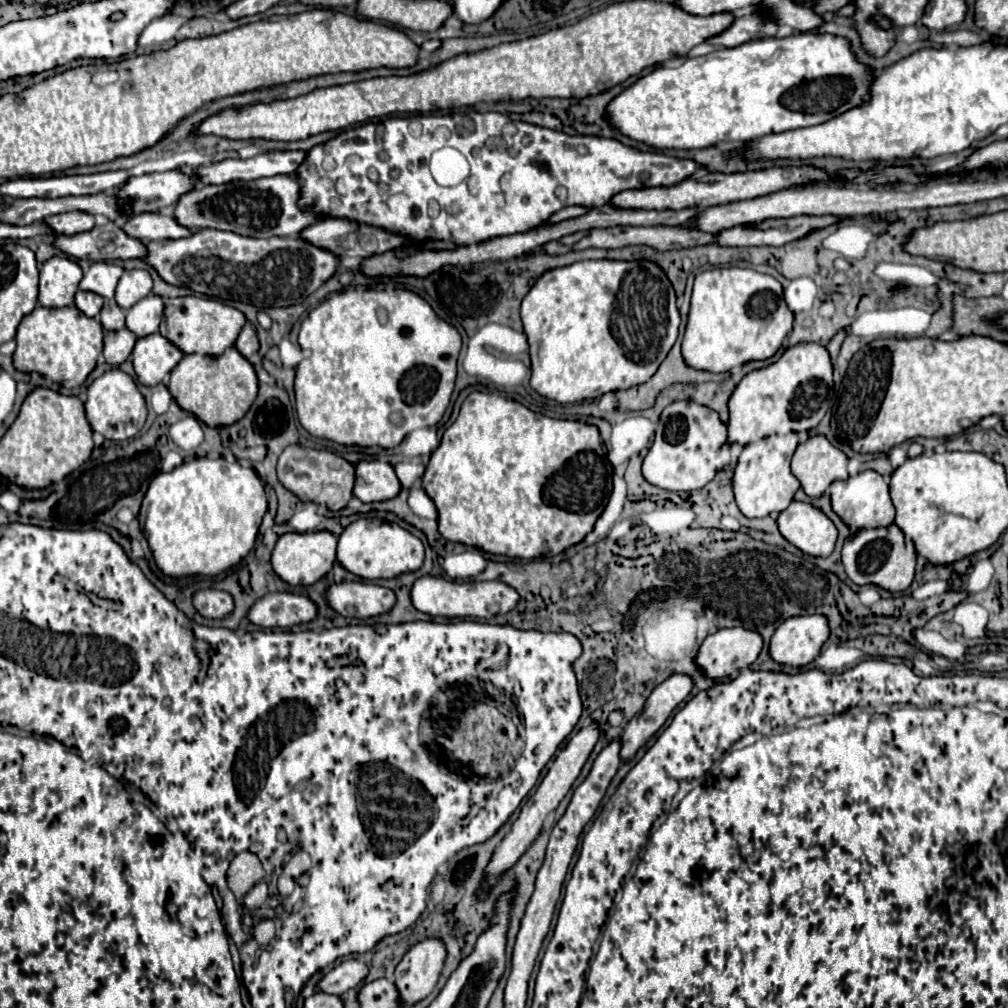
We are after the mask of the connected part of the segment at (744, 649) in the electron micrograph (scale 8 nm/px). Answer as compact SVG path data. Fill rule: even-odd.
M744 627L720 629L704 639L696 663L710 679L722 679L750 667L758 659L762 645L764 639L756 631Z

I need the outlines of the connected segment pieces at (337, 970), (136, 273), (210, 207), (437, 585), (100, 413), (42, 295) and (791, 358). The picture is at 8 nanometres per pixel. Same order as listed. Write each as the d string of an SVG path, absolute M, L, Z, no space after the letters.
M350 959L336 965L326 977L318 983L318 989L332 995L342 995L348 989L358 987L370 973L370 965L360 959Z
M146 269L124 271L116 287L116 303L122 309L130 309L134 303L144 299L152 291L152 277Z
M276 175L256 181L234 181L226 185L196 185L190 193L180 197L174 207L174 217L178 219L178 223L190 229L212 227L248 237L290 237L298 235L304 227L310 227L312 223L324 219L324 215L300 211L296 199L300 199L300 181L288 175Z
M422 575L414 581L410 589L412 605L432 617L470 617L470 619L490 619L496 613L508 613L518 603L518 593L502 581L484 581L484 583L456 583L446 581L438 575Z
M112 367L110 371L106 371L102 377L94 379L88 387L88 399L84 403L86 407L86 417L90 427L96 433L102 433L106 439L112 441L122 441L122 439L130 439L134 437L146 423L146 401L142 397L142 393L136 387L136 381L124 373L118 367Z
M50 257L40 269L38 301L44 307L72 305L74 293L82 279L82 269L70 257Z
M798 343L788 347L776 363L750 371L734 389L728 401L728 441L746 445L774 433L800 433L816 427L828 409L832 387L832 361L824 345Z

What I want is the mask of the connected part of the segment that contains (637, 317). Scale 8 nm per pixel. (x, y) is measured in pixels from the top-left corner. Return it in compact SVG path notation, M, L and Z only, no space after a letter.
M578 261L546 271L522 301L522 323L530 343L530 387L558 403L600 399L608 391L648 381L664 361L680 327L674 287L652 261Z

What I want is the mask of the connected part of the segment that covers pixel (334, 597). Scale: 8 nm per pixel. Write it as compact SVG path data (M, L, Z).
M342 581L332 583L326 593L326 603L340 615L354 615L358 619L374 617L390 611L396 595L388 587L362 581Z

